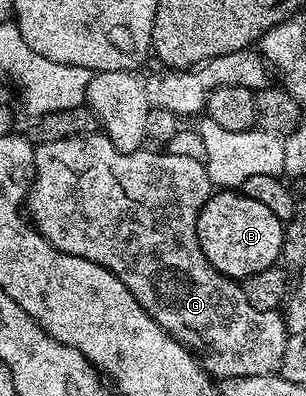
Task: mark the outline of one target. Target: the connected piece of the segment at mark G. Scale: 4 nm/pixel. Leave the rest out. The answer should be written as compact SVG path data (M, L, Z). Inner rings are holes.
M103 134L66 137L58 141L41 143L36 149L36 181L32 183L26 201L31 223L36 231L43 234L58 250L62 250L66 254L74 254L78 258L86 258L113 272L130 290L130 294L134 294L134 298L140 303L142 310L146 310L146 314L150 314L150 318L154 318L154 322L158 322L180 344L185 344L187 348L191 348L197 353L203 354L205 352L208 355L209 361L207 360L207 363L213 373L221 372L221 377L224 378L273 375L279 369L280 363L283 362L284 347L290 335L284 326L283 315L279 311L254 310L254 306L250 306L250 302L246 302L243 287L229 276L222 275L214 266L210 266L210 262L206 258L206 254L202 254L202 246L198 242L198 234L196 233L198 214L214 191L212 178L208 174L205 161L182 158L178 154L170 154L166 150L160 151L161 153L148 151L119 152L114 146L114 142L110 142L110 138Z

